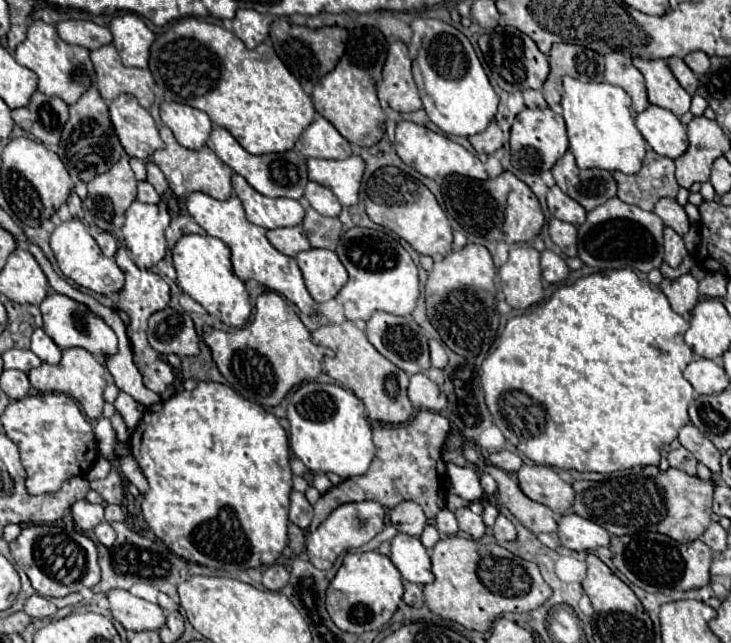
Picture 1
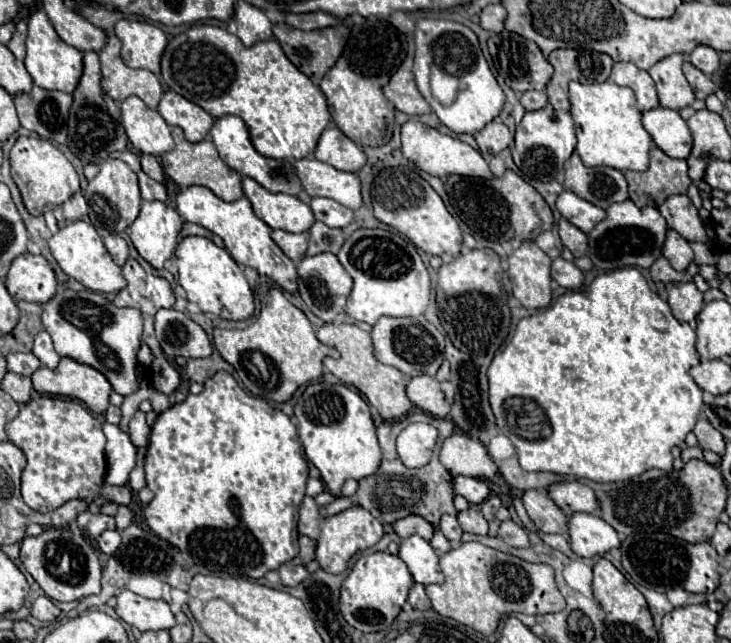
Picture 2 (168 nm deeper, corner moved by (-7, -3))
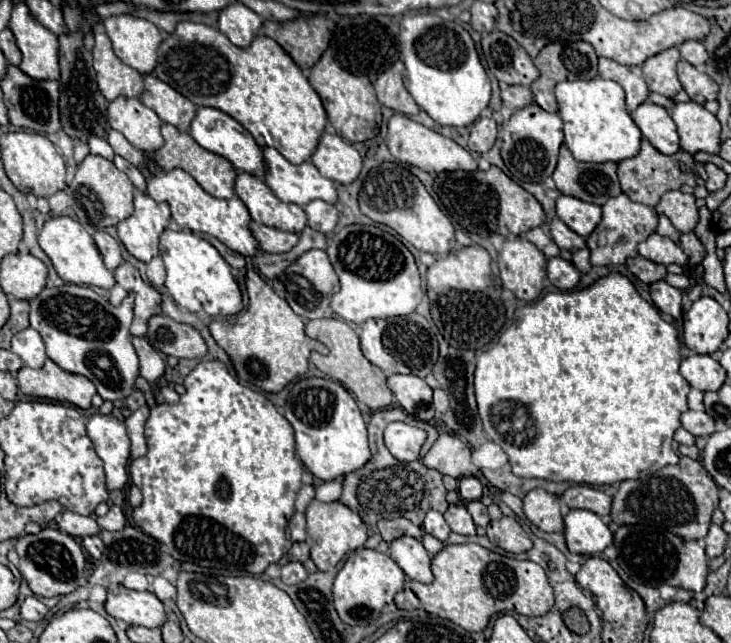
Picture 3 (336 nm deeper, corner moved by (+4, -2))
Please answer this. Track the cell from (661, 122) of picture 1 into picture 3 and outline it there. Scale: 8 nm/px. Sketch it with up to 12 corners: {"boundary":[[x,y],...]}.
{"boundary":[[653,102],[641,104],[633,122],[663,154],[679,146],[671,114]]}

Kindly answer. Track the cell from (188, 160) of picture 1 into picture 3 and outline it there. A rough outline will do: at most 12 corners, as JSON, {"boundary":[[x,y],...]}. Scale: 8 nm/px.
{"boundary":[[171,124],[155,152],[163,170],[181,168],[215,198],[231,198],[237,170]]}

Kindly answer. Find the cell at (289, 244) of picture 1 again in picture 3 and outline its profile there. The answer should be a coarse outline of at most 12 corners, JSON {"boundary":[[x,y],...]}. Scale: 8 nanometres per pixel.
{"boundary":[[251,222],[253,238],[263,252],[289,252],[297,234]]}

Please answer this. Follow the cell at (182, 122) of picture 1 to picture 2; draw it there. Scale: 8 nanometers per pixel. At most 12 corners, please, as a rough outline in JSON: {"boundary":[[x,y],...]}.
{"boundary":[[172,91],[158,111],[180,127],[190,143],[204,141],[214,125],[210,113]]}

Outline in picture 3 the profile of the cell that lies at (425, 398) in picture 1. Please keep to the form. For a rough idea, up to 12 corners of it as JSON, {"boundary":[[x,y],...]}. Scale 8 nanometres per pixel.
{"boundary":[[393,374],[387,386],[417,420],[435,414],[433,390],[419,376]]}

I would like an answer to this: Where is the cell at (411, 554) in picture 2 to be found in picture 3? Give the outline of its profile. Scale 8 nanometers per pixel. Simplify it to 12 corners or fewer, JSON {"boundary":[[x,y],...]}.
{"boundary":[[401,536],[391,558],[417,582],[433,580],[431,558],[421,540]]}

